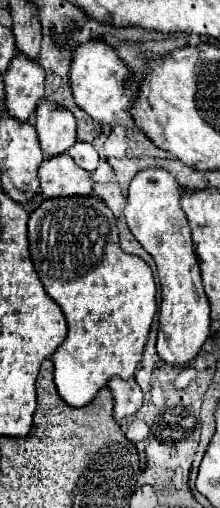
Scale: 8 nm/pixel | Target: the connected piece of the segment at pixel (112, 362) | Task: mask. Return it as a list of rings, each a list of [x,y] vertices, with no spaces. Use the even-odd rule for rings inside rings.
[[[95,197],[43,201],[29,217],[29,251],[45,291],[63,309],[69,325],[65,341],[53,353],[57,391],[67,405],[85,407],[111,377],[131,379],[141,361],[147,333],[157,311],[157,289],[151,267],[141,257],[121,251],[115,217],[111,209]]]

